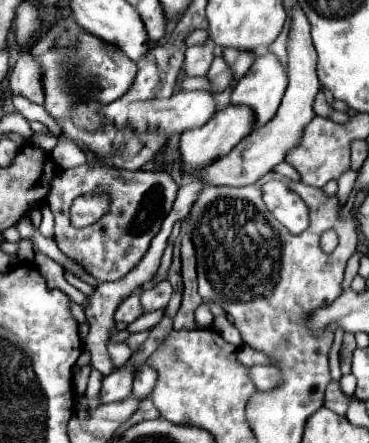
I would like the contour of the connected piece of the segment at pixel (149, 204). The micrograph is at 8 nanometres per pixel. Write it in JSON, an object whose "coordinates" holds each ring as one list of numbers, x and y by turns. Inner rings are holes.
{"coordinates":[[92,159,80,167,66,169,56,175,54,187,48,197,48,205,56,219,56,243,66,257,82,263,86,271,98,281,116,281,144,257,152,237,160,231,164,217,172,209,176,191,178,185,166,171,136,171,134,175,126,175,126,171,112,171],[94,187,102,187,108,193,108,213,90,227,70,227,72,201,86,191,92,191]]}

